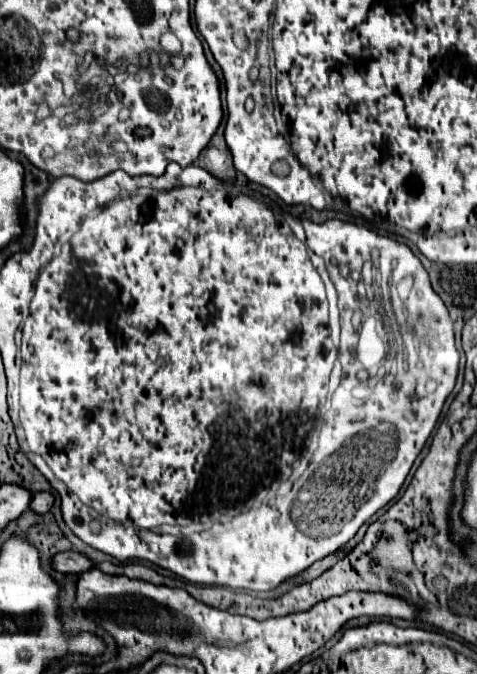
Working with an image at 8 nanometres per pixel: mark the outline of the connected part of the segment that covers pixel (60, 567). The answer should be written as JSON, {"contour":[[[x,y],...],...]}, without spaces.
{"contour":[[[65,551],[65,553],[57,553],[51,561],[51,567],[53,571],[59,571],[59,573],[83,573],[87,569],[91,569],[91,563],[87,557],[79,555],[77,551]]]}

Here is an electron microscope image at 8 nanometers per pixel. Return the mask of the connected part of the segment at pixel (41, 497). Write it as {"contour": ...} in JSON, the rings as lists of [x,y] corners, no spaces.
{"contour":[[[33,493],[33,499],[31,499],[31,503],[29,503],[29,509],[33,511],[33,513],[47,513],[49,509],[51,509],[51,505],[53,505],[53,495],[51,493]]]}

